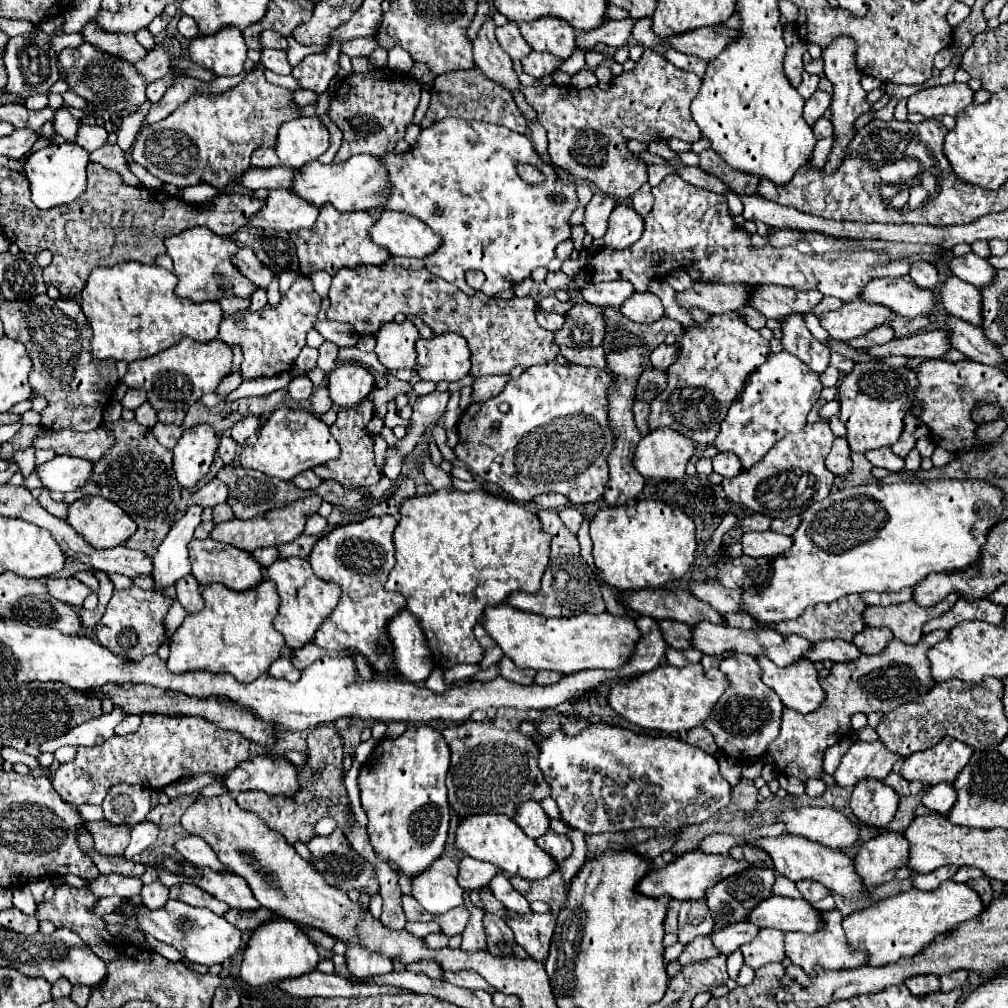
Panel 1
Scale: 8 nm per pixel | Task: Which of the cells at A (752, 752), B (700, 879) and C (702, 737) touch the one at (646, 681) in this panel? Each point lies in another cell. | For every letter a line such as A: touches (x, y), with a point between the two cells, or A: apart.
A: touches (720, 696)
B: apart
C: touches (695, 727)

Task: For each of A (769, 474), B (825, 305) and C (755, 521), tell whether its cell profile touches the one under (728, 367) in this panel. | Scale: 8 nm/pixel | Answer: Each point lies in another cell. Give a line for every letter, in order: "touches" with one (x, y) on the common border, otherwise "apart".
A: apart
B: apart
C: apart

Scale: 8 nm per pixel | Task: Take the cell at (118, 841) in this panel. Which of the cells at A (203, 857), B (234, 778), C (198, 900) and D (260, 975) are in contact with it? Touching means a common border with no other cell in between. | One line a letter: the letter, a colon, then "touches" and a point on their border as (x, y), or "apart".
A: apart
B: apart
C: apart
D: apart

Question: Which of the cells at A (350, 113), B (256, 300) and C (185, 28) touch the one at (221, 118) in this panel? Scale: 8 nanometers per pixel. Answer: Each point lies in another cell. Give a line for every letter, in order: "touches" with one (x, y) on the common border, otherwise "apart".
A: apart
B: apart
C: apart

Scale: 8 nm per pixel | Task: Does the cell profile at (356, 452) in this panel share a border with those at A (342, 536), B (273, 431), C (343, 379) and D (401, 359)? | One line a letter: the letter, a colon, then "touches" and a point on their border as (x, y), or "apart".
A: apart
B: touches (339, 446)
C: touches (352, 406)
D: apart

